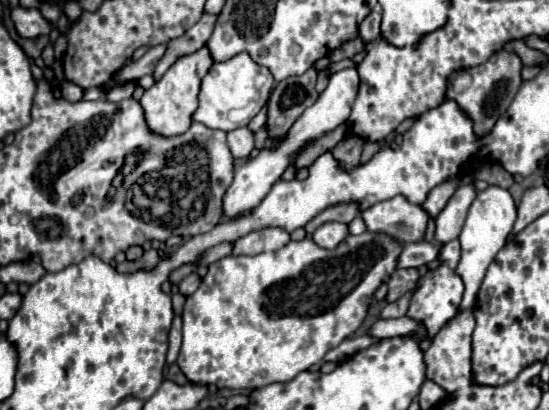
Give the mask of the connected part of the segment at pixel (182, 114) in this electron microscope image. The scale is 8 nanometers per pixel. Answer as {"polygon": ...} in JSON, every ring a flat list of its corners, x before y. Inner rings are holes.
{"polygon":[[207,46,201,48,195,54,183,56,179,58,165,74,161,80,157,80,149,90,145,90,141,102,141,108,145,112,145,122,147,128,159,136,179,136,183,134,189,126,191,126,191,114,197,108,197,94,199,94,199,84,201,78,207,74,207,70,211,68,213,60,209,56]]}

